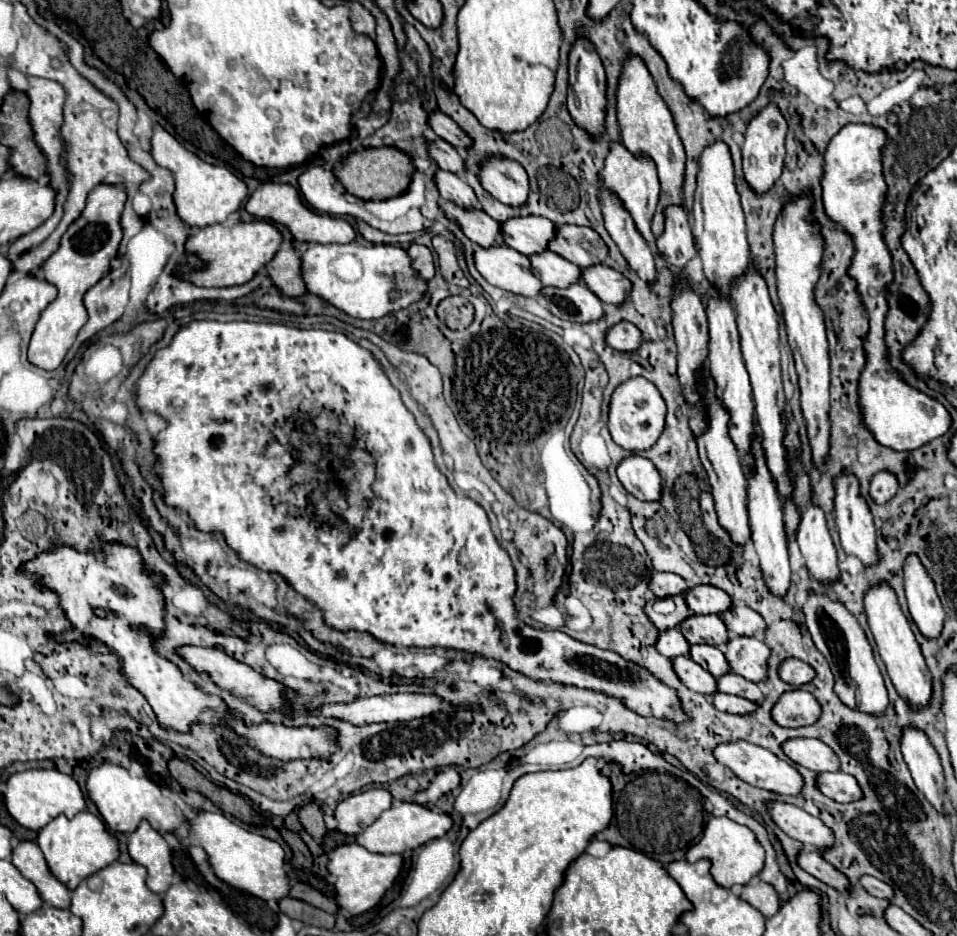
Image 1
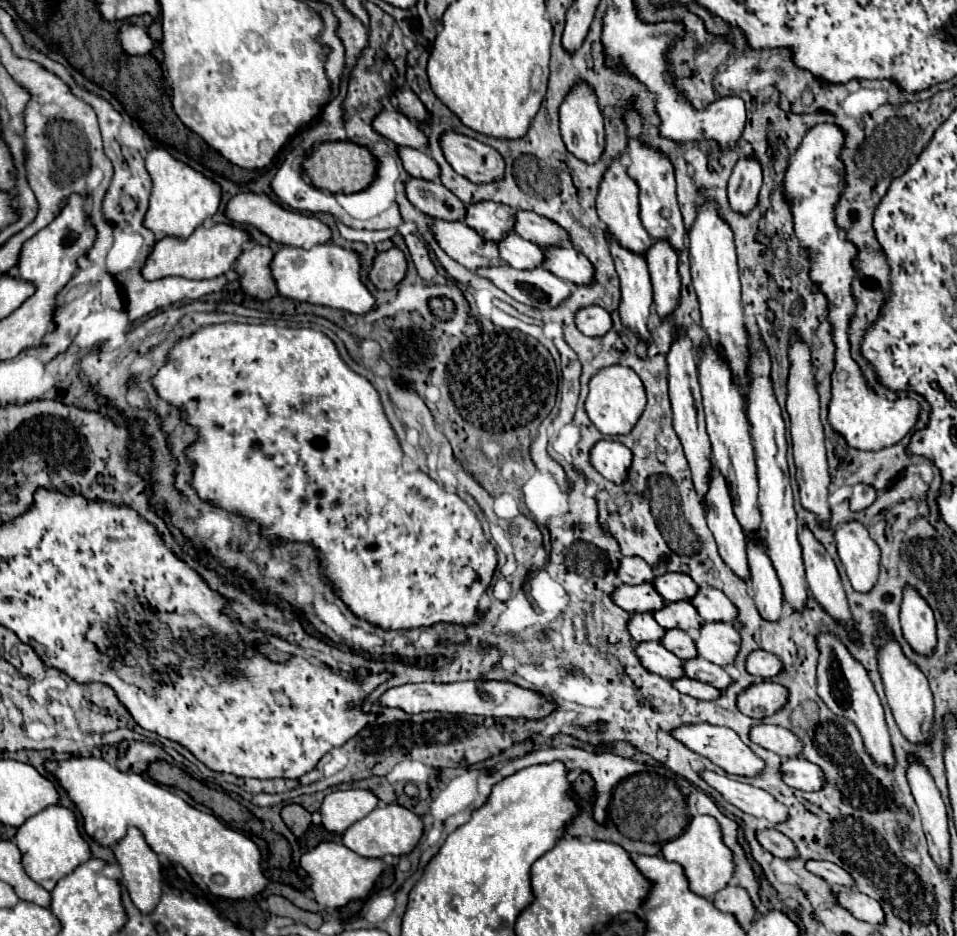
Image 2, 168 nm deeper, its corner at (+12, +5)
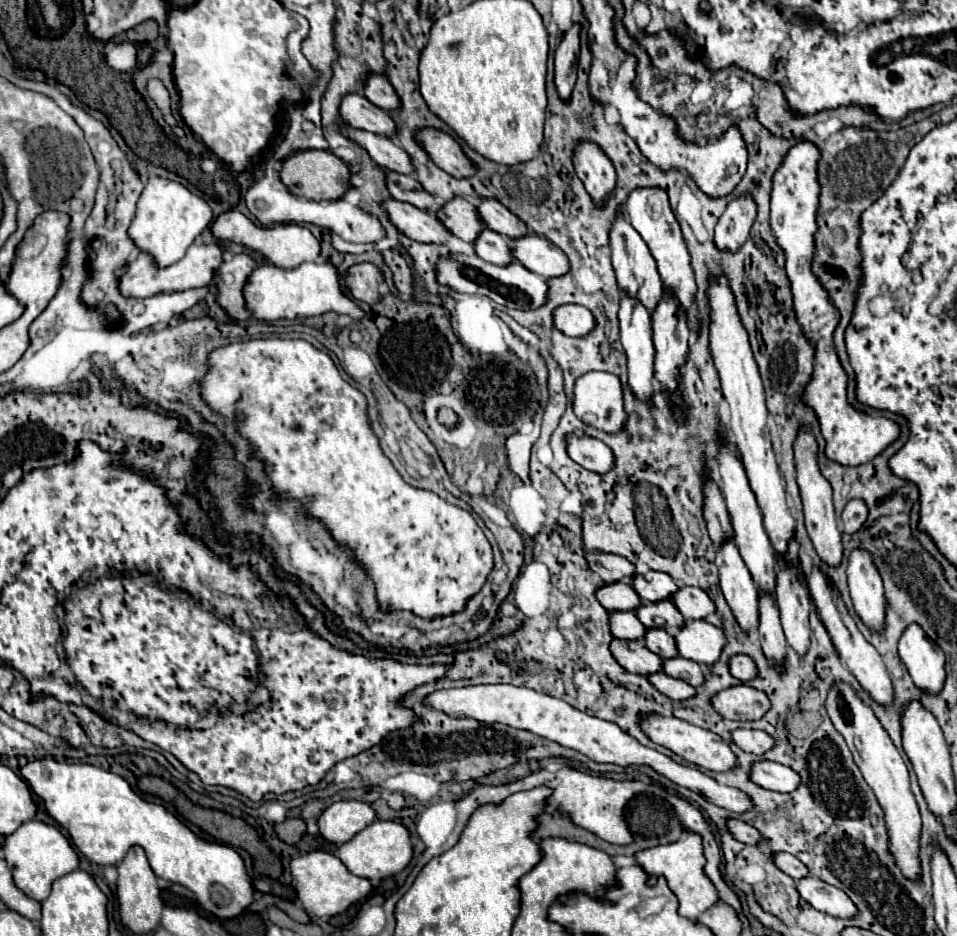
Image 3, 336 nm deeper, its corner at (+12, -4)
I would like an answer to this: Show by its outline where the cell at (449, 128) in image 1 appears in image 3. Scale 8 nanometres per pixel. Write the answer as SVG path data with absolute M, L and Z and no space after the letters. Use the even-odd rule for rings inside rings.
M370 75L364 83L364 97L386 111L400 109L400 97L384 75Z

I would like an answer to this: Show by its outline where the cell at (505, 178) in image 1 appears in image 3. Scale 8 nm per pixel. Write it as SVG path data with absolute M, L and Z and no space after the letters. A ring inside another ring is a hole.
M422 129L418 133L418 141L422 143L430 159L448 175L456 179L466 179L476 173L476 165L462 151L460 143L454 141L448 133L438 129Z

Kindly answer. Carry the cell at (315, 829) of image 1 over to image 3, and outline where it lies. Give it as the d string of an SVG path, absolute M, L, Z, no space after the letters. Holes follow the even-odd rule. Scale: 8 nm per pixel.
M286 819L282 823L276 823L274 825L274 831L278 833L278 837L288 843L288 845L294 845L302 839L302 835L306 833L306 823L304 819Z

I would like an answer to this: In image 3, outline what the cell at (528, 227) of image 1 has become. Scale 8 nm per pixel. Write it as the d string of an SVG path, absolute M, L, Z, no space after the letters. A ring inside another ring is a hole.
M456 197L448 201L436 215L462 241L474 243L480 231L484 231L484 221L480 219L476 205L466 201L464 197Z

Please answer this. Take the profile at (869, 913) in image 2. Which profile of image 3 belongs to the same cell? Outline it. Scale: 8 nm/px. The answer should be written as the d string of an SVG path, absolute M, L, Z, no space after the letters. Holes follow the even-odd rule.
M818 877L800 879L798 881L798 891L814 909L818 909L822 913L828 913L832 917L854 919L858 915L858 907L852 903L852 899L844 891L824 883Z

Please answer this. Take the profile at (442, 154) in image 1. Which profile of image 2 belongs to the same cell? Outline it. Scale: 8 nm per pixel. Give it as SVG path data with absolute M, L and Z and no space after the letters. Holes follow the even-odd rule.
M386 106L372 120L372 128L380 136L392 140L396 146L410 146L410 148L426 150L428 136L416 124L412 124L404 114L400 114L398 110L394 110L390 106Z

